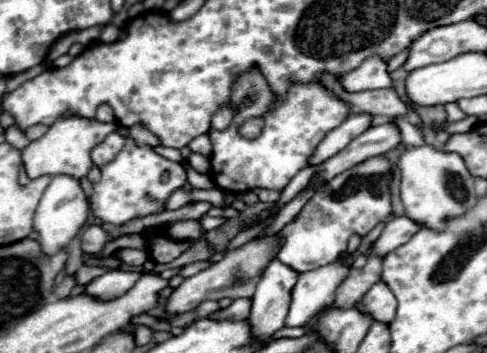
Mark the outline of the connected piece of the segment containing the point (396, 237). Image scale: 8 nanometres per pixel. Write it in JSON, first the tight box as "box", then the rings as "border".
{"box":[369,215,423,255],"border":[[[407,215],[401,217],[393,217],[387,227],[383,229],[383,233],[379,235],[379,241],[375,241],[375,249],[369,255],[387,255],[391,253],[391,249],[397,249],[399,245],[407,243],[423,225],[409,219]]]}

